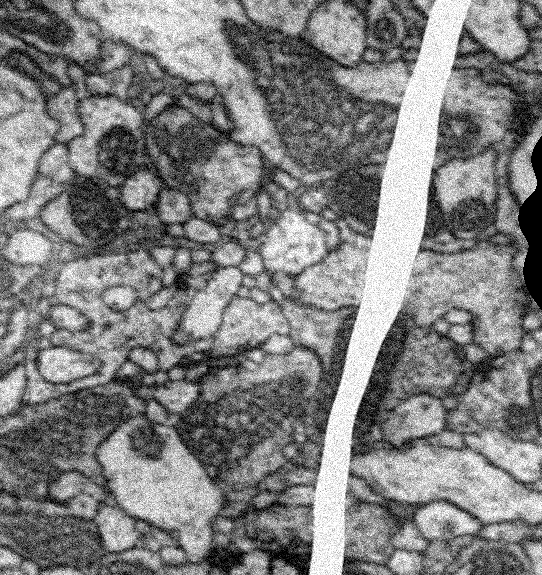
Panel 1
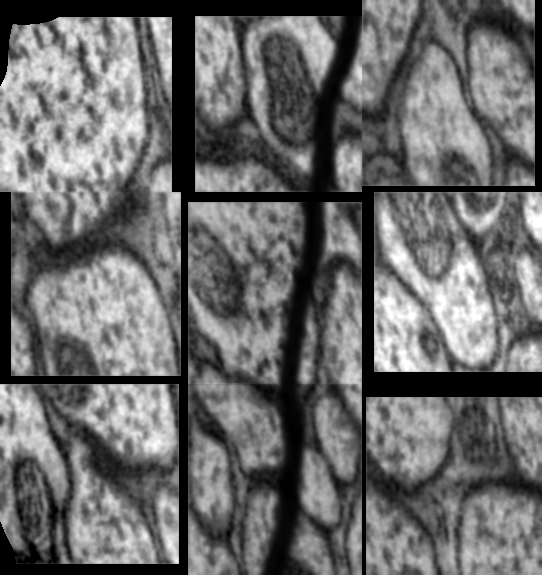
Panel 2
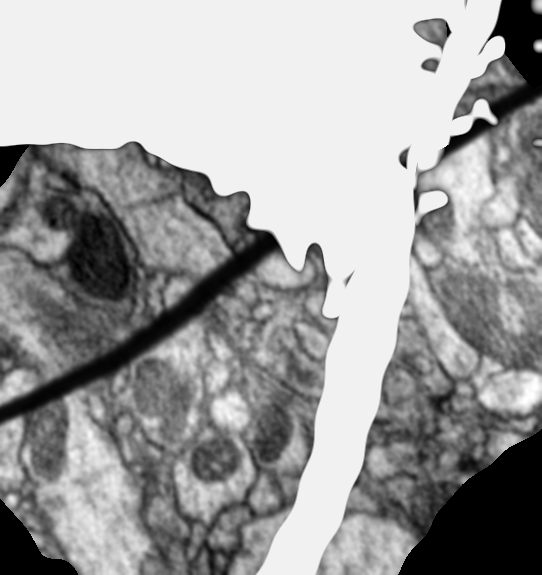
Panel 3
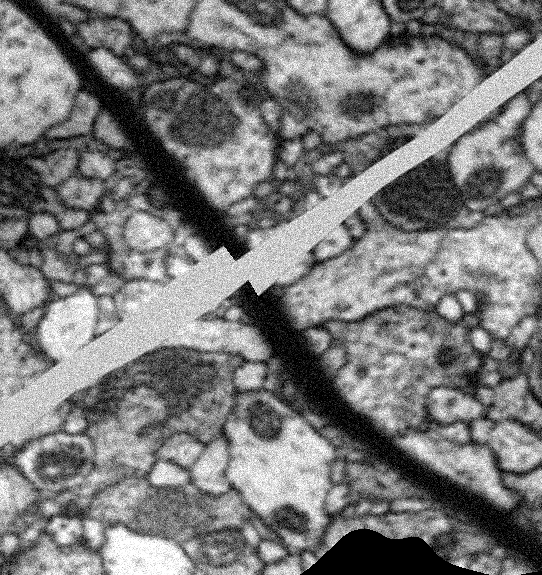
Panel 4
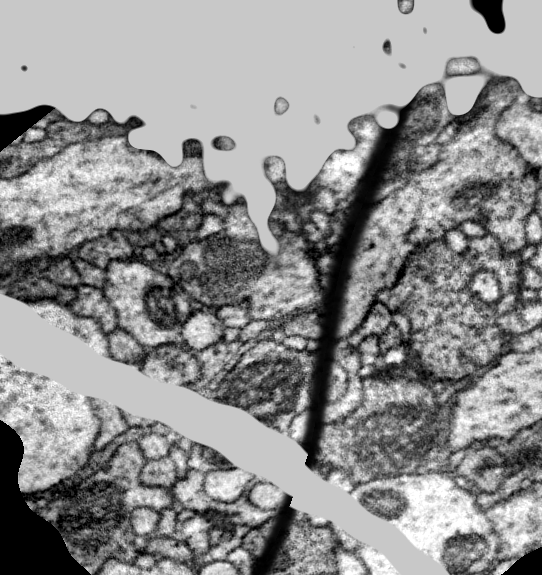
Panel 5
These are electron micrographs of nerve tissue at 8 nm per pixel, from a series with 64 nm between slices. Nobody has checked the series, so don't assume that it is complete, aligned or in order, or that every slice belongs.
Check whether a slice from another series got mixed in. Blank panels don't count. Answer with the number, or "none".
2

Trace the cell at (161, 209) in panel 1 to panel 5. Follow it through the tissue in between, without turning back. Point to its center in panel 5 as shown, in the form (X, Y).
(235, 316)

